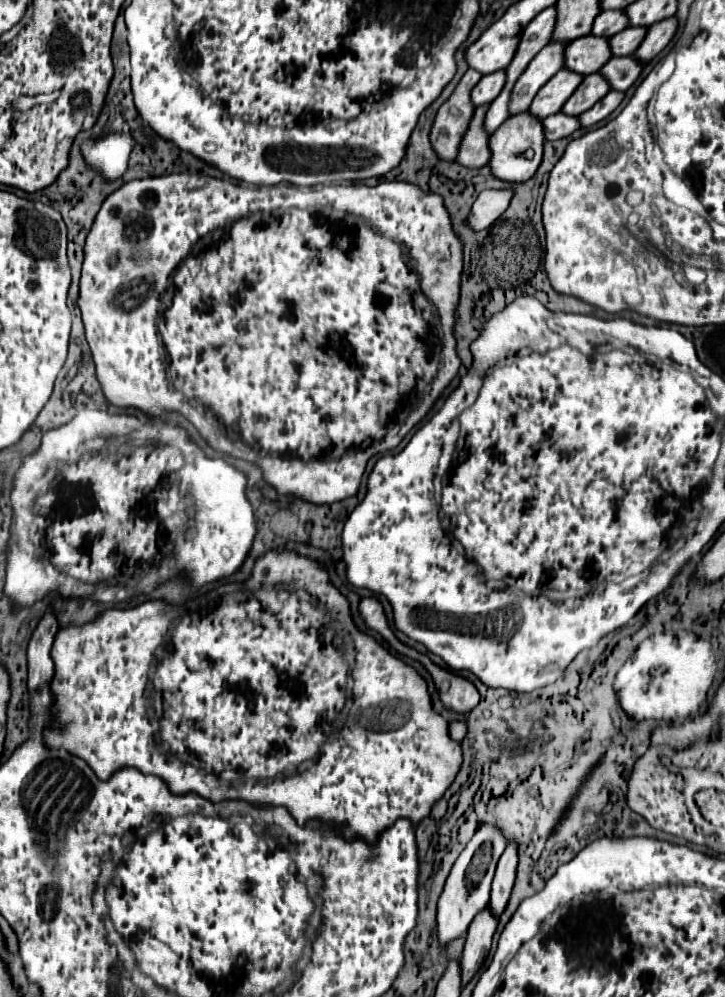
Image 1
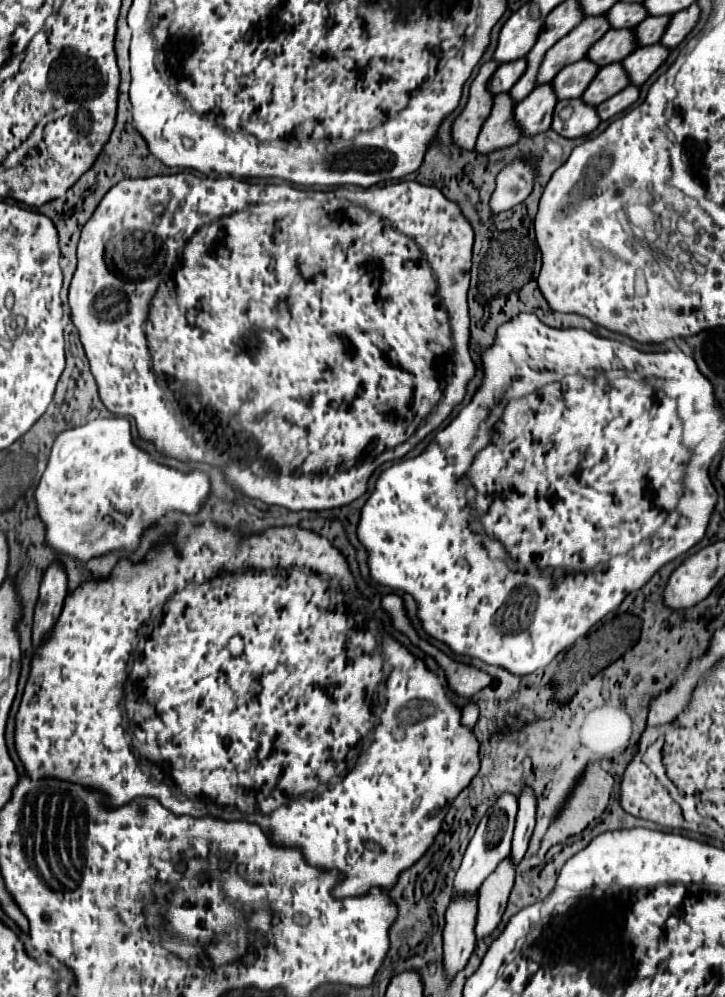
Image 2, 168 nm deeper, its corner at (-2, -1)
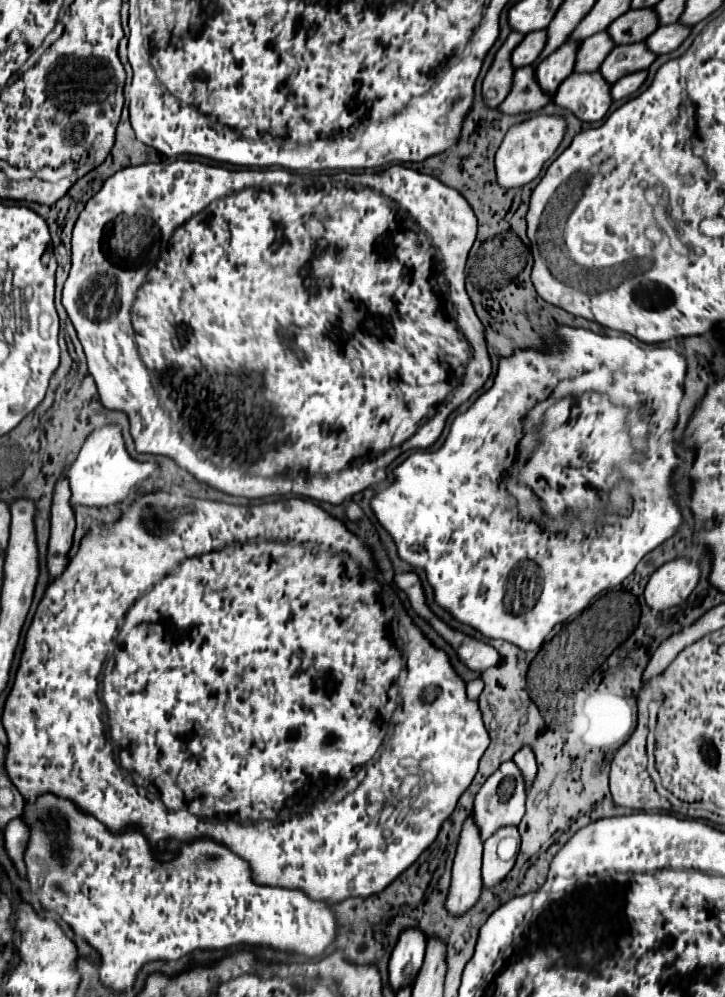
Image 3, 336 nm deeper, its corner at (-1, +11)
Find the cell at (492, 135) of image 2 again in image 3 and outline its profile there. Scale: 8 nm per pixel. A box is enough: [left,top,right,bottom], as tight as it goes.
[498,66,552,114]

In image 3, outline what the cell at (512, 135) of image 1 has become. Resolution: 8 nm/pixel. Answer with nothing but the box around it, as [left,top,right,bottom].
[536,40,580,94]

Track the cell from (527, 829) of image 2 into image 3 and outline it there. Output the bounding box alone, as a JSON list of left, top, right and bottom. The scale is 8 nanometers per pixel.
[514,746,536,786]

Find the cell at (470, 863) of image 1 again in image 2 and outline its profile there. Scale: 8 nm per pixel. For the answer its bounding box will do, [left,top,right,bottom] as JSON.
[453,794,517,898]

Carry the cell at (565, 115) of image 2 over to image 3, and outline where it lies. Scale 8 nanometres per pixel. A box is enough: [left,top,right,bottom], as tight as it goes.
[554,72,612,122]

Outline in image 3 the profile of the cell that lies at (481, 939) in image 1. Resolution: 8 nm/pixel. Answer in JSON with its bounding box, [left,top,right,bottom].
[482,826,518,886]

